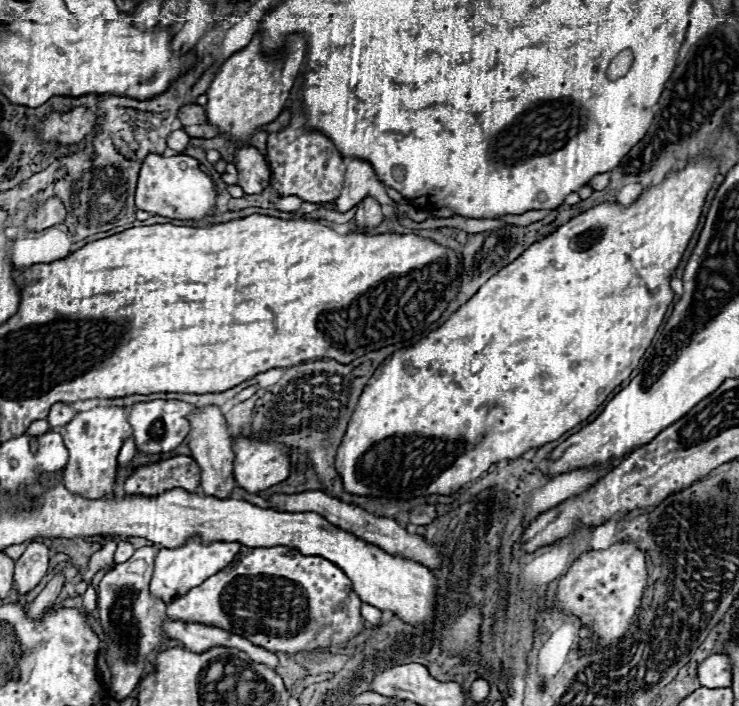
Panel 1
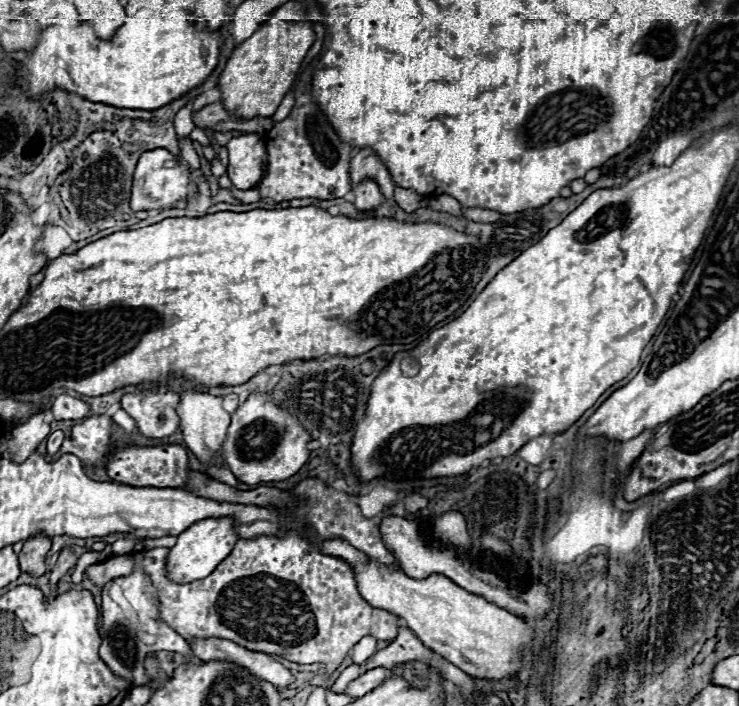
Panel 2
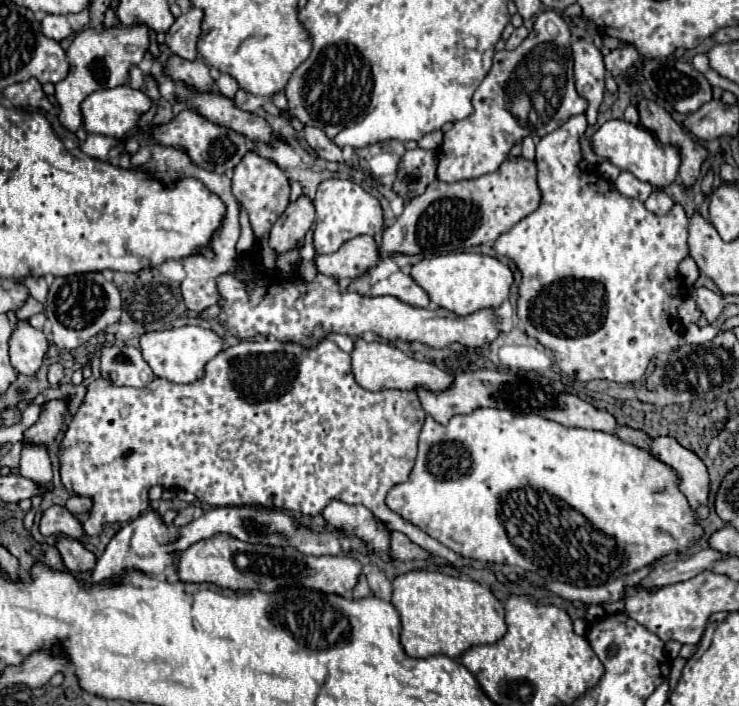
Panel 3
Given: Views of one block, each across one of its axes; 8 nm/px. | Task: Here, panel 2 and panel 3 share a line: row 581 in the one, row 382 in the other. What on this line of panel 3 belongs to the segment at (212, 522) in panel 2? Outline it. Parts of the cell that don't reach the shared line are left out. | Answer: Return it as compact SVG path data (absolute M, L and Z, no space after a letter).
M182 326L144 334L140 338L140 350L158 378L170 380L174 384L192 384L204 376L204 366L224 350L224 340L212 330L200 326Z

